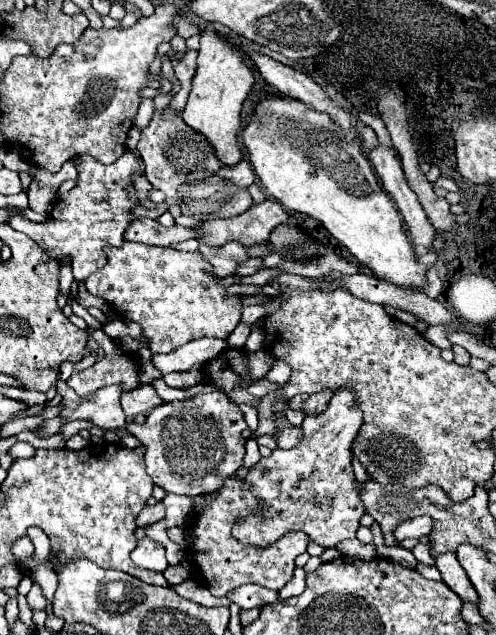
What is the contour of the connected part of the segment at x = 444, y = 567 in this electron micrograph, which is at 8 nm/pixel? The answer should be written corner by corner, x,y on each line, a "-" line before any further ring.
445,553
443,557
437,557
437,569
443,577
443,581
463,599
479,605
479,595
475,593
475,587
471,585
465,569
459,565
457,557
453,553

